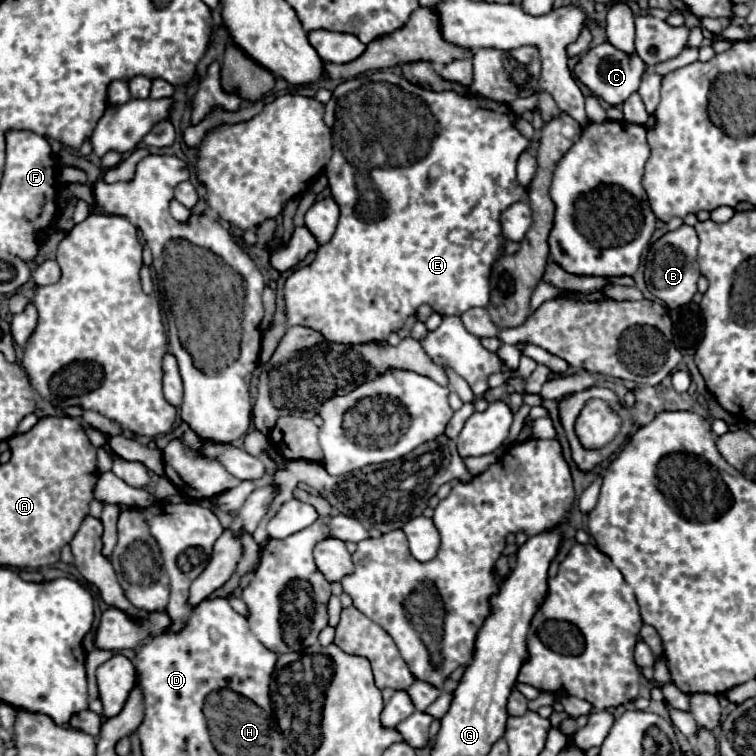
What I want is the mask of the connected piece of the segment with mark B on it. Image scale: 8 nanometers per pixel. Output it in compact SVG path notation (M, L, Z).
M682 224L674 232L666 232L660 240L656 240L646 256L646 288L660 298L668 308L684 306L692 300L692 296L698 292L696 280L700 276L698 264L696 264L696 252L698 252L698 236L692 226Z

